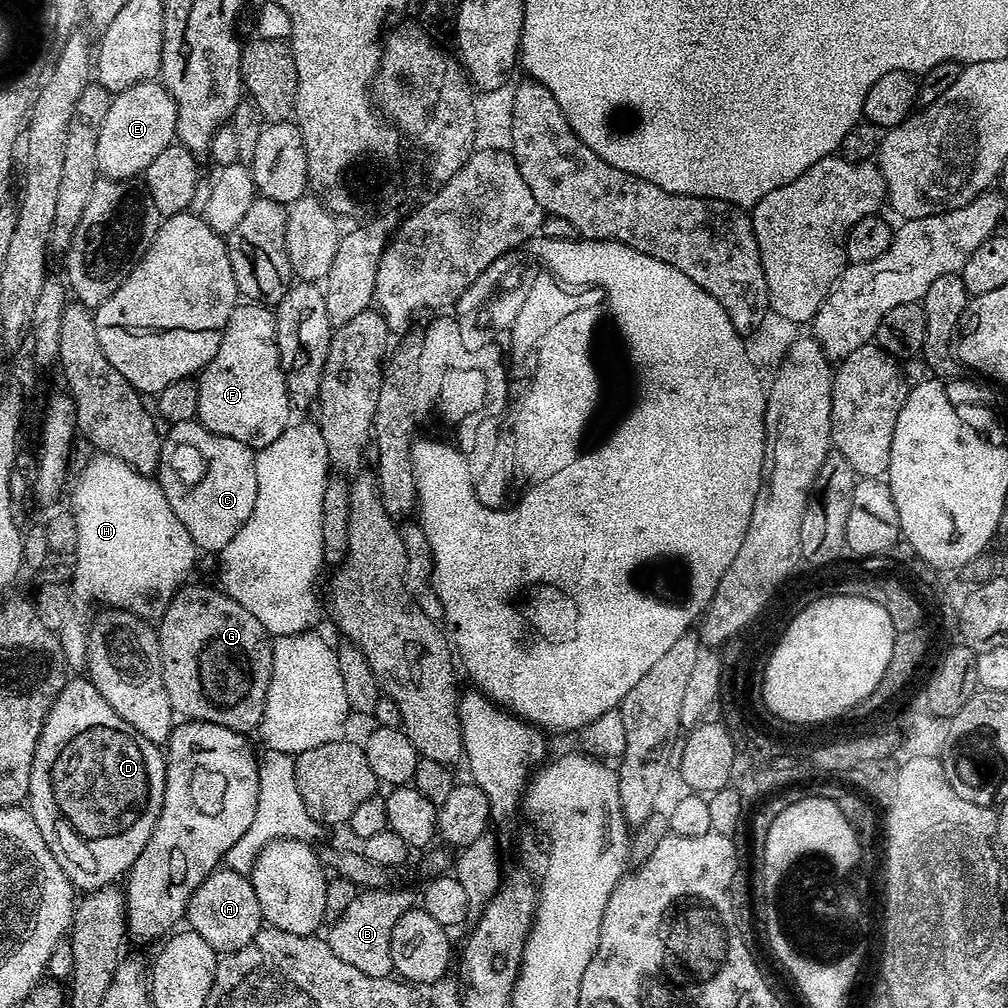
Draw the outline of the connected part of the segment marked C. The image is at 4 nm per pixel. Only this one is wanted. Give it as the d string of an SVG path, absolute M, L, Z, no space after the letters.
M199 419L178 422L167 430L160 442L158 483L162 494L197 549L218 554L254 510L254 498L258 498L256 452L234 438L214 434Z

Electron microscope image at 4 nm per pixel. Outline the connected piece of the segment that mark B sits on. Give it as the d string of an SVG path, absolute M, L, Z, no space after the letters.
M397 886L386 888L369 888L357 891L354 902L346 906L342 916L331 921L332 928L326 933L326 939L330 950L342 958L362 974L370 974L370 978L382 978L392 976L392 959L390 958L390 930L394 930L394 922L402 918L407 908L413 907L414 900L408 892L403 892Z

